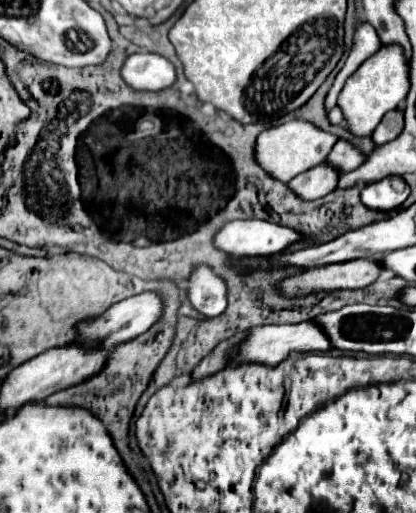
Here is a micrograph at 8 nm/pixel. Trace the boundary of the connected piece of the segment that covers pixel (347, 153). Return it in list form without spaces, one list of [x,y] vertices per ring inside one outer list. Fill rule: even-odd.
[[[337,140],[337,144],[333,146],[331,154],[325,158],[325,162],[329,166],[333,166],[335,170],[339,170],[339,174],[345,174],[345,172],[355,170],[363,160],[365,160],[365,156],[359,150],[355,150],[345,140]]]

